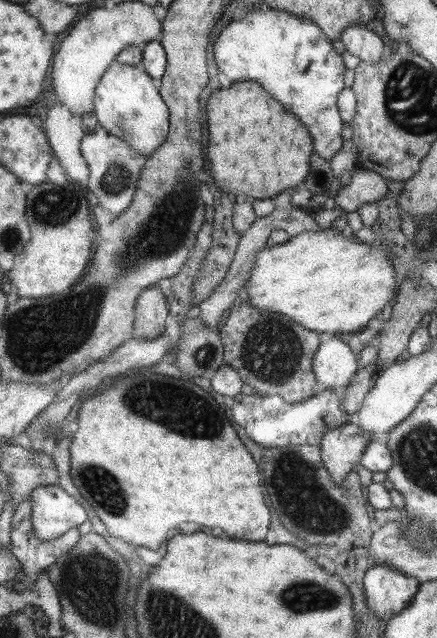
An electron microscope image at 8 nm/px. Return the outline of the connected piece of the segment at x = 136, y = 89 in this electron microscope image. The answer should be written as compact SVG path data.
M112 61L95 85L94 94L92 111L97 123L109 134L124 140L142 160L164 143L169 111L158 86L143 69Z

